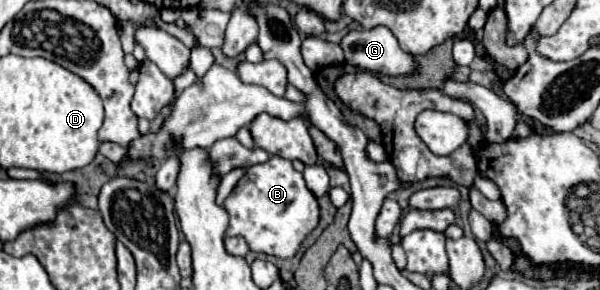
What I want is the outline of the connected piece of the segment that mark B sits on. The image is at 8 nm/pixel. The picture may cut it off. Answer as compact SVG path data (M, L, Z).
M277 155L263 165L253 165L243 175L227 197L225 209L229 211L229 237L241 235L253 251L279 259L293 259L301 243L319 223L319 205L307 189L303 175L293 169L291 161Z

